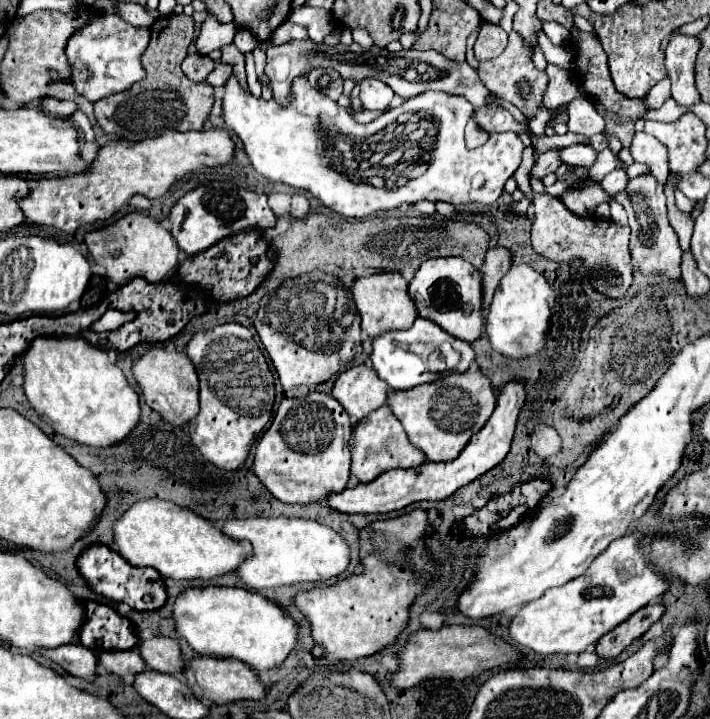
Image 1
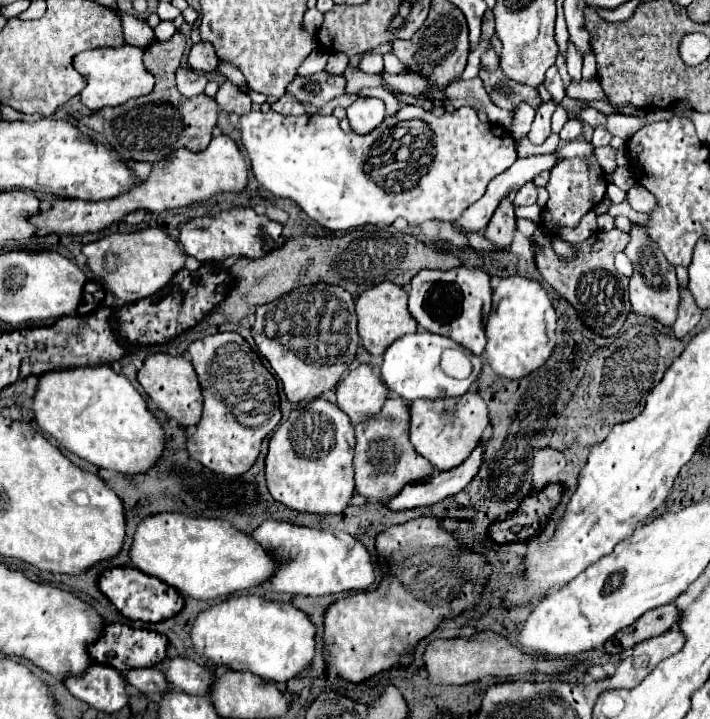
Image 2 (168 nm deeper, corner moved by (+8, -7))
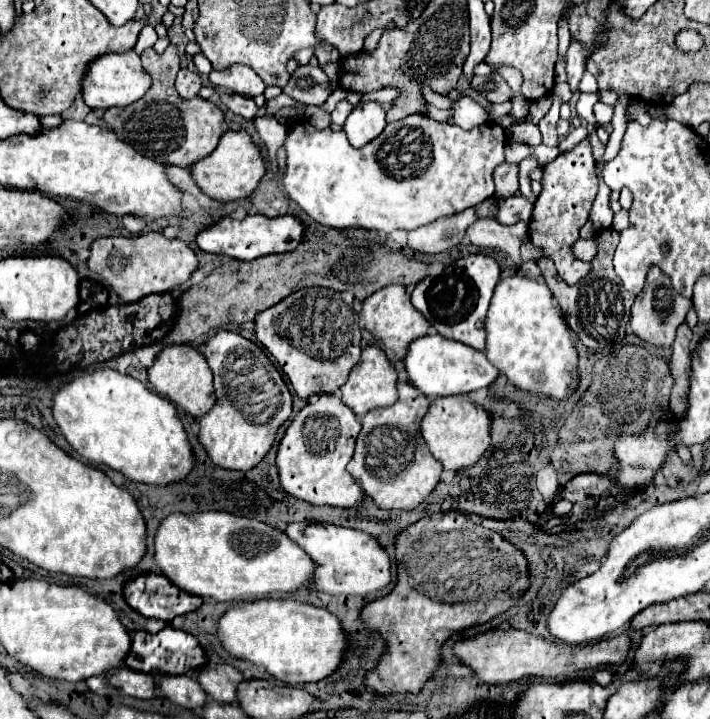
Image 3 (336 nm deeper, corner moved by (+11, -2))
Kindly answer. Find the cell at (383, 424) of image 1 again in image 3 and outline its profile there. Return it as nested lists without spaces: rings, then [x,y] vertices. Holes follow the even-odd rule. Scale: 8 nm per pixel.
[[[395,363],[395,369],[399,371],[399,383],[397,383],[399,401],[393,407],[373,409],[361,419],[363,429],[357,437],[355,455],[347,471],[353,475],[357,485],[369,497],[373,497],[373,501],[381,509],[411,511],[417,505],[421,505],[437,487],[443,467],[431,455],[419,429],[419,423],[429,411],[431,401],[427,395],[423,395],[419,389],[415,389],[409,383],[403,363]]]

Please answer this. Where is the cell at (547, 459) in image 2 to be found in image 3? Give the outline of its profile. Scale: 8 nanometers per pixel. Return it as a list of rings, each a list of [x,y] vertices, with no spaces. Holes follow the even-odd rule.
[[[547,465],[547,467],[543,467],[537,473],[537,489],[543,495],[545,503],[551,505],[553,499],[555,499],[555,495],[559,493],[559,483],[557,483],[557,475],[555,475],[553,465]]]

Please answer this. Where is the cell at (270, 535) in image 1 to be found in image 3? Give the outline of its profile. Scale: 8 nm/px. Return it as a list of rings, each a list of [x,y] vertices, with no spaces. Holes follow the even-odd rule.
[[[289,523],[287,535],[319,563],[311,589],[329,595],[367,595],[391,583],[391,561],[387,551],[369,533],[321,523]]]

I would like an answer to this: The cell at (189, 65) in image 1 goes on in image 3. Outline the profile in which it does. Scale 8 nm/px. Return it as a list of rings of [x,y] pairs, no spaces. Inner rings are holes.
[[[181,69],[175,79],[175,89],[183,99],[193,99],[201,89],[201,77],[189,69]]]

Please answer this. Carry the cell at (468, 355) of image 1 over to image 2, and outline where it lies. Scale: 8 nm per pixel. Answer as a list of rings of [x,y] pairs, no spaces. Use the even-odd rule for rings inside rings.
[[[418,330],[414,334],[406,334],[402,338],[398,338],[384,354],[382,354],[382,366],[380,366],[380,376],[386,384],[386,388],[394,394],[398,394],[400,398],[412,402],[418,398],[444,398],[444,396],[460,396],[464,394],[472,382],[476,378],[466,378],[466,380],[452,380],[448,378],[440,366],[440,352],[444,348],[456,348],[458,344],[450,338],[438,336],[438,334],[430,334],[426,330]]]

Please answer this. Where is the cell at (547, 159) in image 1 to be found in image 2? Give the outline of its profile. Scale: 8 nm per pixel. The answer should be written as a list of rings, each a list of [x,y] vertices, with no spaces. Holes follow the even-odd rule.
[[[528,182],[526,186],[522,186],[518,192],[516,192],[516,198],[514,198],[514,204],[516,206],[528,206],[528,204],[536,204],[536,184],[534,182]]]

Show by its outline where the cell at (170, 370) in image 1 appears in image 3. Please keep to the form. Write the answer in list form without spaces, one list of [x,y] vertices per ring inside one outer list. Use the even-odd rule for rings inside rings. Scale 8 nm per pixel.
[[[169,345],[157,355],[153,367],[149,369],[149,383],[161,395],[171,399],[177,407],[185,409],[185,413],[193,415],[195,419],[203,417],[215,405],[215,391],[213,391],[213,373],[207,365],[207,359],[191,345]]]

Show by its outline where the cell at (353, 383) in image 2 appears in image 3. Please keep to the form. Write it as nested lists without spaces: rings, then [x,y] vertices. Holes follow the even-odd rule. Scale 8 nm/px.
[[[369,345],[363,349],[361,361],[357,367],[353,367],[347,383],[341,387],[341,399],[347,407],[353,409],[353,413],[361,419],[367,411],[379,409],[379,407],[389,407],[397,401],[397,371],[389,363],[385,351],[377,345]]]

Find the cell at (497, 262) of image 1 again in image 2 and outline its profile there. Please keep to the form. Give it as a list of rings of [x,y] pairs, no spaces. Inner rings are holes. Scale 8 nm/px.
[[[504,198],[496,208],[492,220],[488,222],[484,236],[496,246],[496,250],[504,252],[510,248],[514,234],[516,234],[516,216],[512,210],[512,202]]]

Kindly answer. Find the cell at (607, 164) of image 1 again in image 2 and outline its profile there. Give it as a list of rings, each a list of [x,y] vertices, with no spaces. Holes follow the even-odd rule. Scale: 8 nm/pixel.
[[[574,140],[568,142],[564,148],[558,150],[562,158],[580,158],[580,160],[590,160],[594,154],[594,146],[584,140]]]

